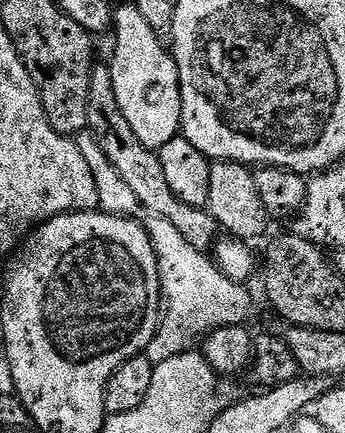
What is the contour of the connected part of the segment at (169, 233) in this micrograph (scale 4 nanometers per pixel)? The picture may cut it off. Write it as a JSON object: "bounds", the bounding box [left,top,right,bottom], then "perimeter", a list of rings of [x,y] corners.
{"bounds":[75,131,252,365],"perimeter":[[[87,131],[75,138],[76,146],[82,151],[90,171],[94,175],[94,187],[98,187],[100,209],[115,217],[130,217],[148,232],[154,255],[158,259],[160,276],[160,295],[166,312],[163,314],[160,327],[154,339],[150,339],[146,356],[152,365],[166,363],[174,355],[189,352],[191,341],[199,342],[205,335],[227,325],[244,325],[252,313],[252,297],[244,290],[245,286],[232,281],[216,265],[207,252],[190,247],[186,238],[170,224],[170,219],[154,215],[138,203],[134,190],[122,180],[122,175],[114,171],[110,159],[98,147],[98,139]]]}

